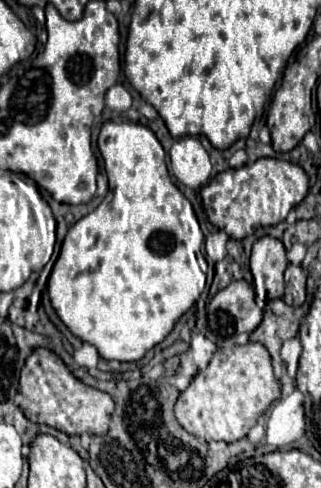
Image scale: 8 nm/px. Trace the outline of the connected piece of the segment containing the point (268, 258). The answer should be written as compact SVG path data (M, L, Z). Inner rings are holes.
M261 237L253 245L253 253L251 253L253 284L251 287L255 291L255 302L261 311L263 311L266 304L266 298L273 301L273 299L283 297L285 267L287 267L285 247L279 239Z

